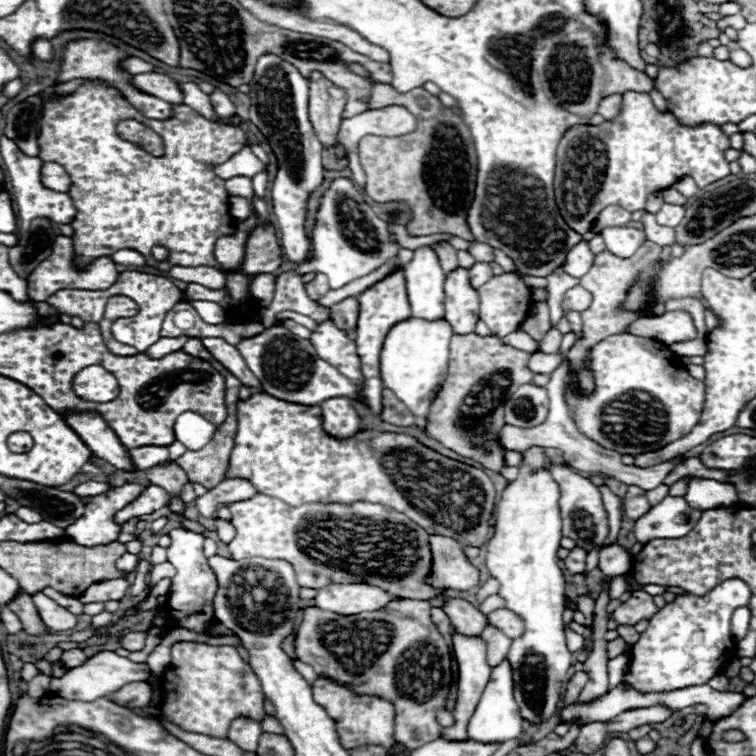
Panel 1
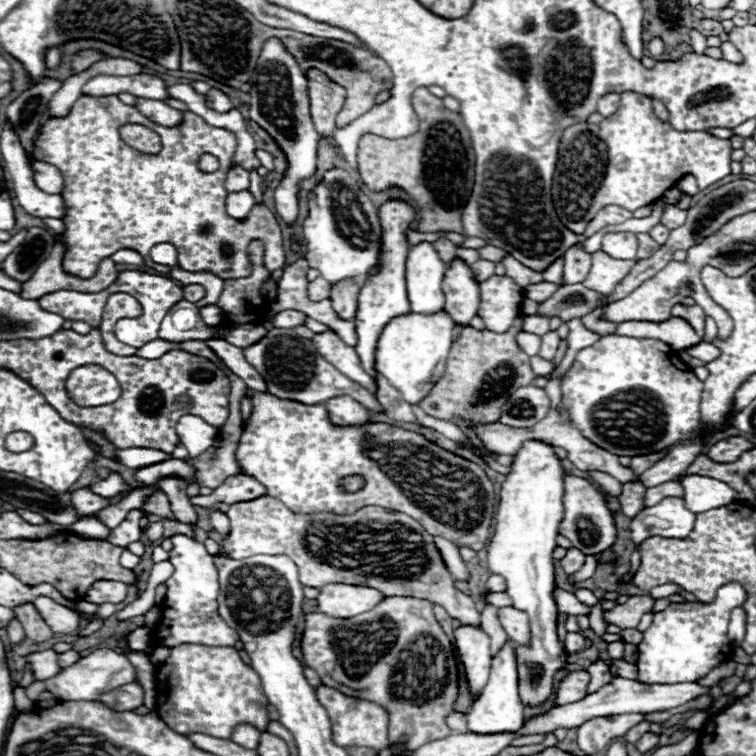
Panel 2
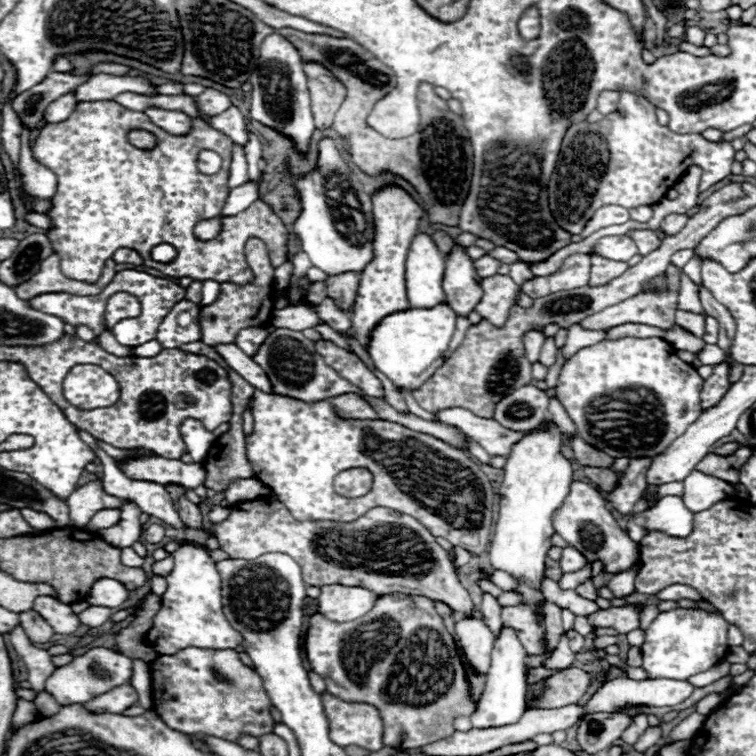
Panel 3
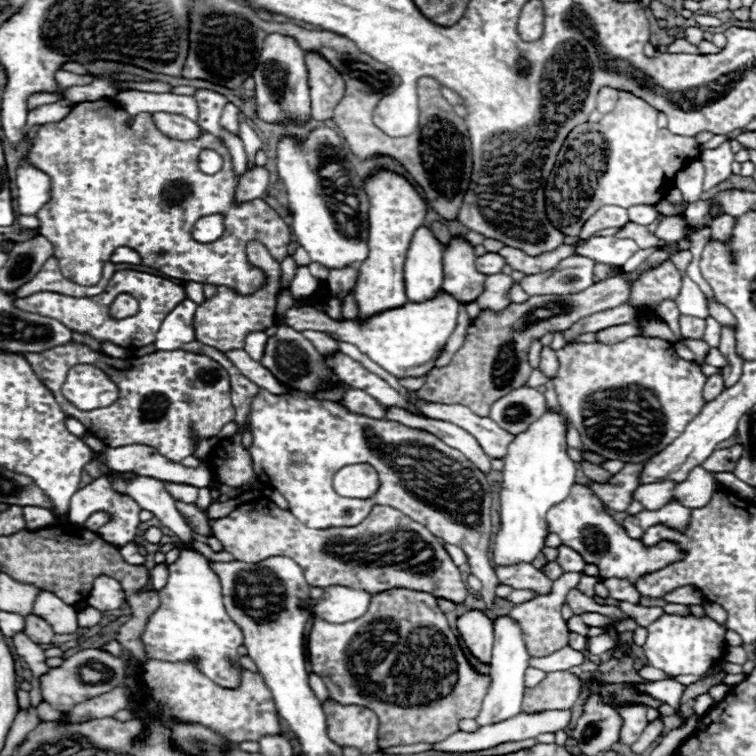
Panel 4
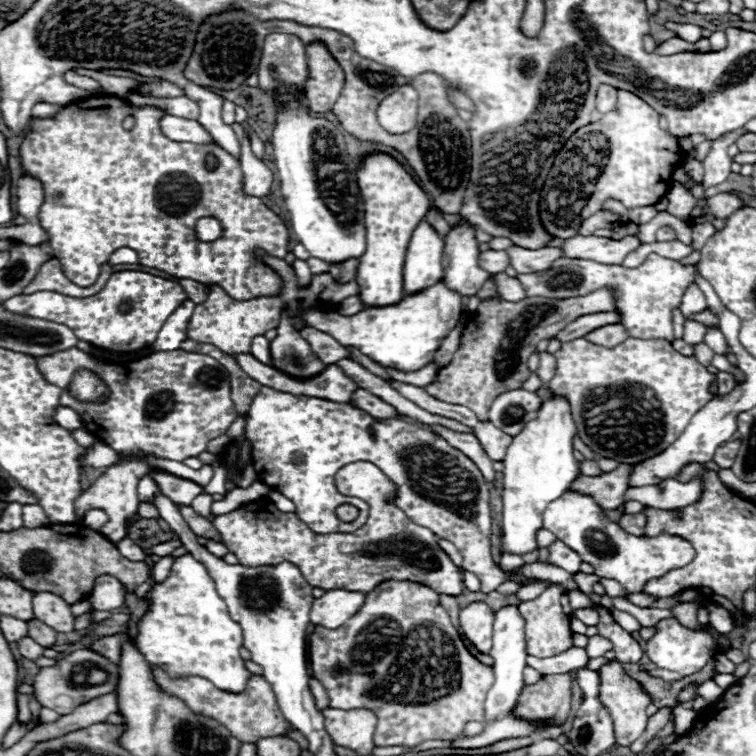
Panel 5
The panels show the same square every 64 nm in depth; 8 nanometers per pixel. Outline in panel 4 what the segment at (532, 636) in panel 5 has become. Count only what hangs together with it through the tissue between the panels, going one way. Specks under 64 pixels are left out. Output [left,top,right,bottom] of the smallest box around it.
[508,572,582,658]

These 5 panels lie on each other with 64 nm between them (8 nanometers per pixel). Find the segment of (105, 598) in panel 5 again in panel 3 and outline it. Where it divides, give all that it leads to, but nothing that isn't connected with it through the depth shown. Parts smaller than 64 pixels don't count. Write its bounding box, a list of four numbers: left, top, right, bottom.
[88,578,128,608]

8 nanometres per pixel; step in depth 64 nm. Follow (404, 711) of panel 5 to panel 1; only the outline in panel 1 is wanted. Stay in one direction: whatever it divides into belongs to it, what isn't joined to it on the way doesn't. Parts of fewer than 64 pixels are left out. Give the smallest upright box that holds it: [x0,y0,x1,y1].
[294,598,452,750]

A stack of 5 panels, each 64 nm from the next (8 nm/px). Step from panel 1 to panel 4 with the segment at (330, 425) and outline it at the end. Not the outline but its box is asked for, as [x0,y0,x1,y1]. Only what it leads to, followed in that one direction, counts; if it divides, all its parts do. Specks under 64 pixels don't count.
[340,388,384,420]

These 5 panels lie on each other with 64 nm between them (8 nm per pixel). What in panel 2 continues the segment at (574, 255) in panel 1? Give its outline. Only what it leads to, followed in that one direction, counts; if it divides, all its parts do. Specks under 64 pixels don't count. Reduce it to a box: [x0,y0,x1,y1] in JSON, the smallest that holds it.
[564,244,592,284]

